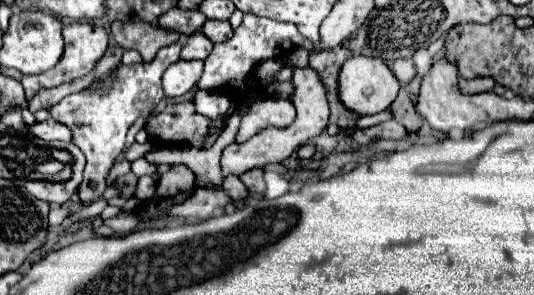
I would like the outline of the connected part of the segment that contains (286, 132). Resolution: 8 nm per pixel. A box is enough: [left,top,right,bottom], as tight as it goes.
[222,68,328,176]

